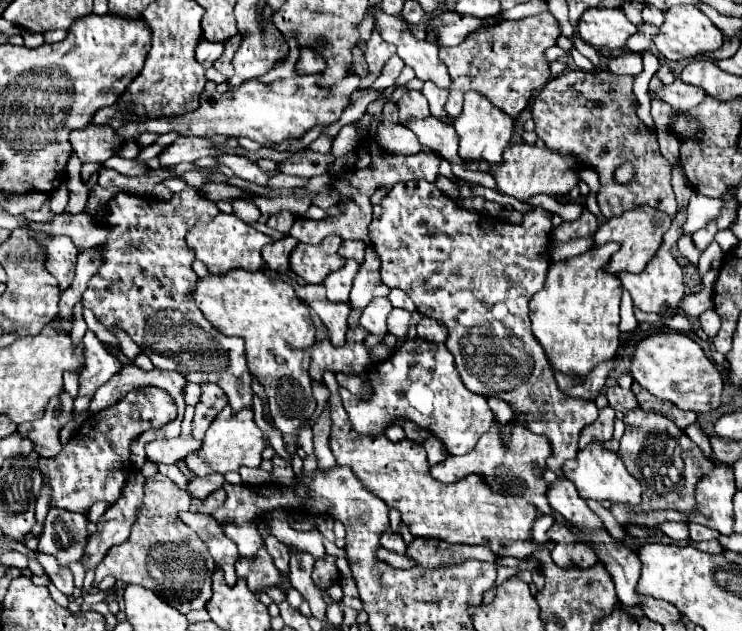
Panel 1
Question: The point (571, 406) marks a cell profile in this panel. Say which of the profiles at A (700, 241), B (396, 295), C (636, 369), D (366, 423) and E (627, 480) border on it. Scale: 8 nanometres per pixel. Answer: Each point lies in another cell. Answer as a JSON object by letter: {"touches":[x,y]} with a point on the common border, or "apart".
{"A":"apart","B":{"touches":[407,294]},"C":"apart","D":{"touches":[459,373]},"E":{"touches":[565,461]}}

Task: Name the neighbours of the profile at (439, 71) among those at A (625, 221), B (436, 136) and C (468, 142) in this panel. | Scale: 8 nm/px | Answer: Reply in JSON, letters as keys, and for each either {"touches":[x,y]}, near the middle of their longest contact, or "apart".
{"A":"apart","B":"apart","C":"apart"}

